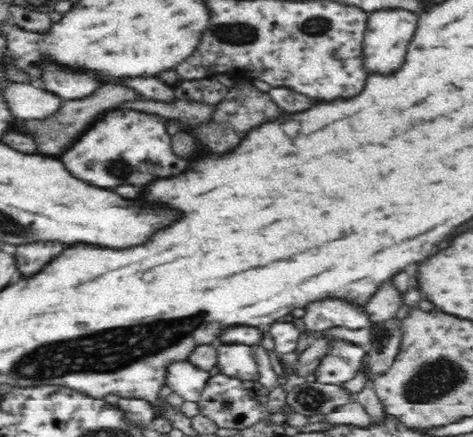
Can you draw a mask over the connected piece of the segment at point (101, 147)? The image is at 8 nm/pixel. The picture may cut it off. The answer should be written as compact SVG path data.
M111 109L104 120L94 122L80 137L76 144L64 152L64 166L80 180L98 186L112 188L124 184L148 184L156 176L180 174L186 170L186 160L174 153L172 135L166 130L169 119L146 111Z

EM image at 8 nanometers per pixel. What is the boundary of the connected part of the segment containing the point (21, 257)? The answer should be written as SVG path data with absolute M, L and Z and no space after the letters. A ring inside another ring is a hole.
M42 240L42 242L30 242L13 247L14 255L18 259L18 266L22 274L32 274L34 270L40 270L50 258L56 258L66 248L60 240Z

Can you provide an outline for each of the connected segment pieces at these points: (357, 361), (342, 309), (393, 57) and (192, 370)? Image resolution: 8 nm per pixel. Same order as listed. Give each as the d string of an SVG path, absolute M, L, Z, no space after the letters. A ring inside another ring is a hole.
M340 340L334 344L328 356L322 358L314 374L322 384L341 385L352 380L361 372L361 364L366 360L366 350L360 345Z
M318 302L318 306L310 306L305 314L302 320L305 330L310 334L318 334L336 326L350 330L370 327L369 315L347 302Z
M382 10L382 14L370 14L368 18L367 34L365 35L364 56L370 58L370 70L398 70L404 62L406 46L416 34L418 28L418 16L410 14L406 10Z
M189 360L174 362L168 368L166 386L186 402L198 402L210 377L208 372L198 370Z

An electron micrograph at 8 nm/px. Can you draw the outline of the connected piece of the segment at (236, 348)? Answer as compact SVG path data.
M217 342L214 347L217 350L220 374L228 378L237 378L242 382L258 382L260 380L258 360L254 356L252 345Z

